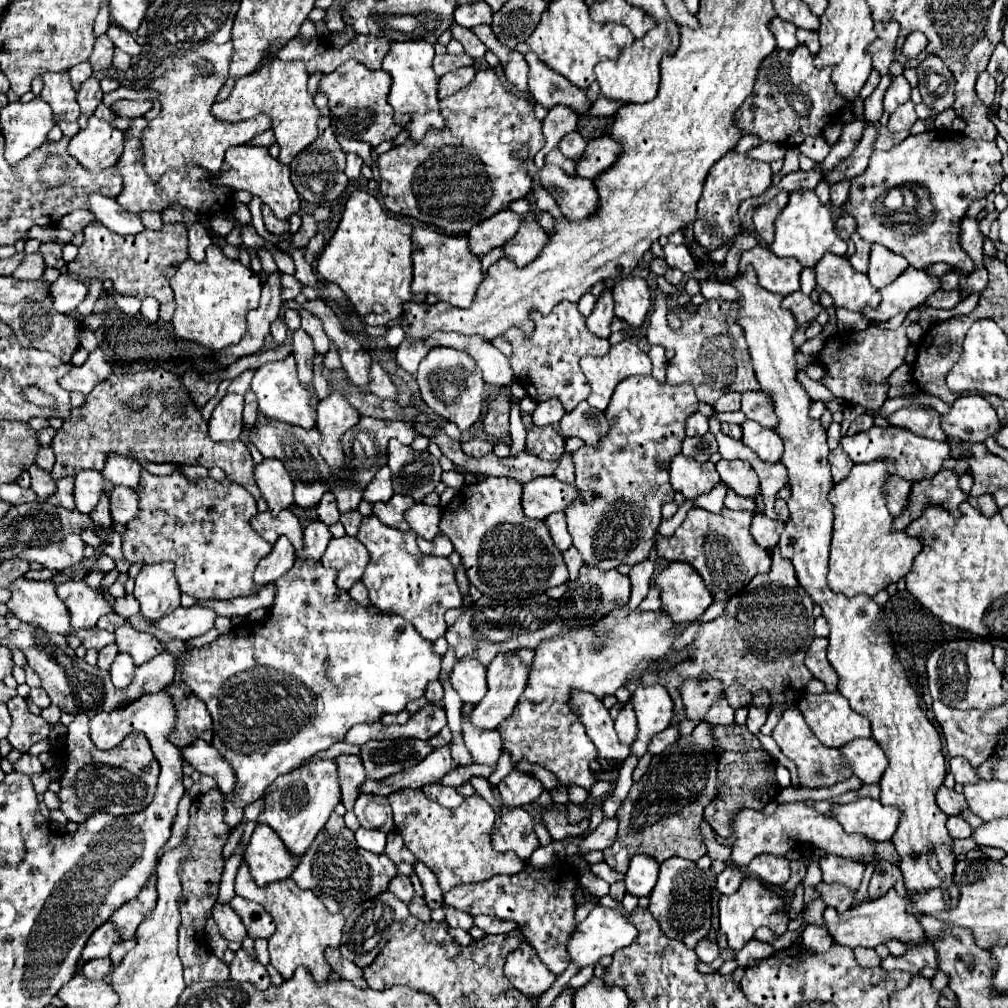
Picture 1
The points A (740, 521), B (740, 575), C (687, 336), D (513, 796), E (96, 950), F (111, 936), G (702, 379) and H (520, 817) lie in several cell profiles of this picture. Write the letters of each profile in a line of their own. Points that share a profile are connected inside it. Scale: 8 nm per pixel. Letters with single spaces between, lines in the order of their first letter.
A B
C G
D
E F
H

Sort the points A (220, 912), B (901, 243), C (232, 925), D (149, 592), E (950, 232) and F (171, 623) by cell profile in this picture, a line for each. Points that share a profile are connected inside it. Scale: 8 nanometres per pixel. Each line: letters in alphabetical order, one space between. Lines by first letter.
A C
B E
D
F

